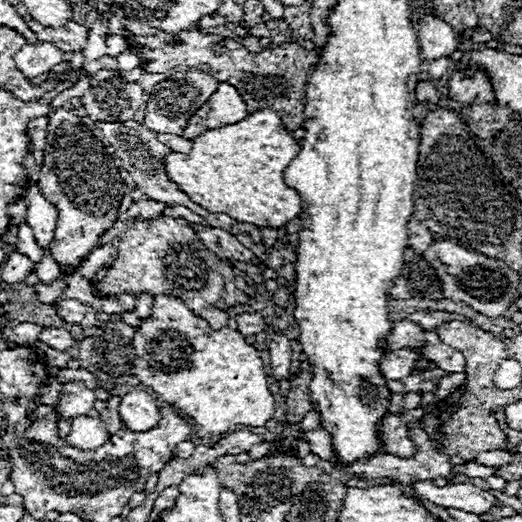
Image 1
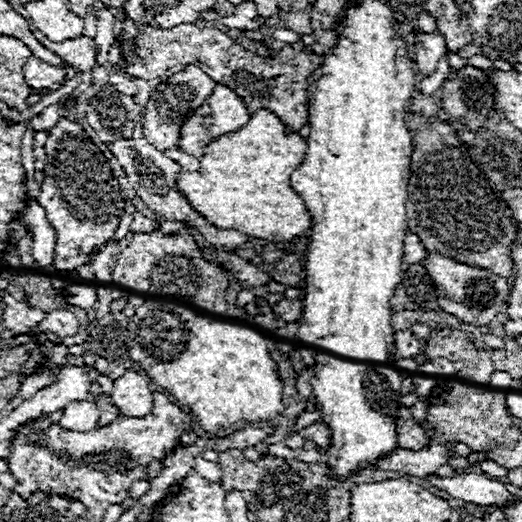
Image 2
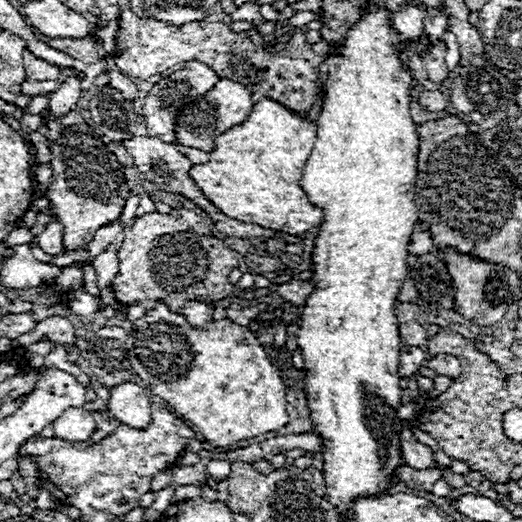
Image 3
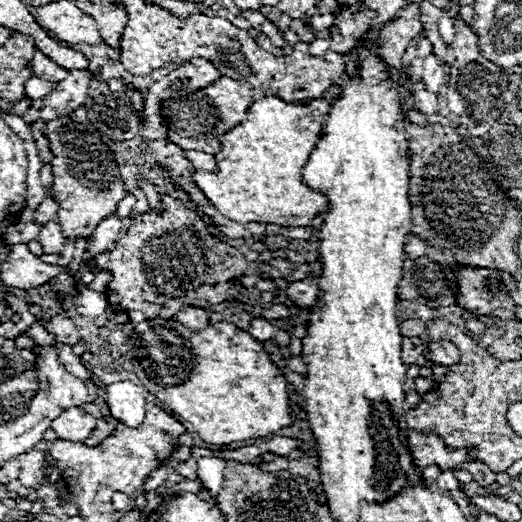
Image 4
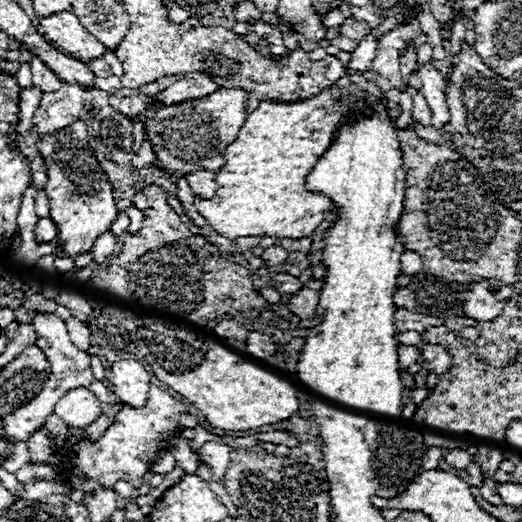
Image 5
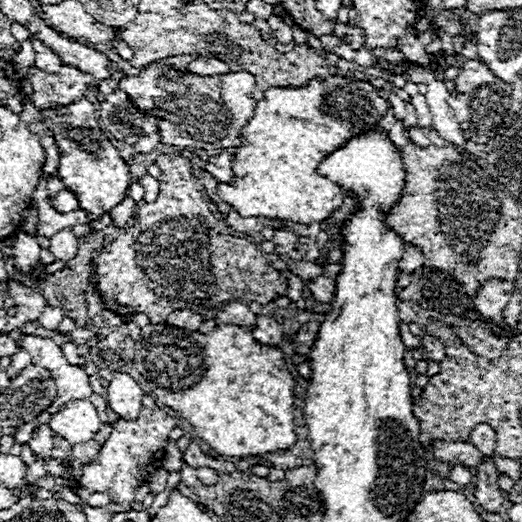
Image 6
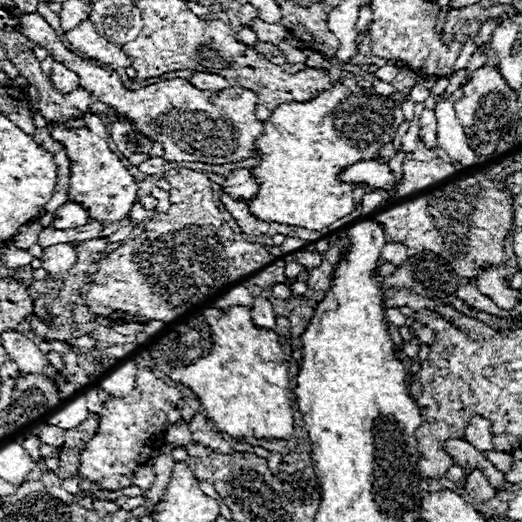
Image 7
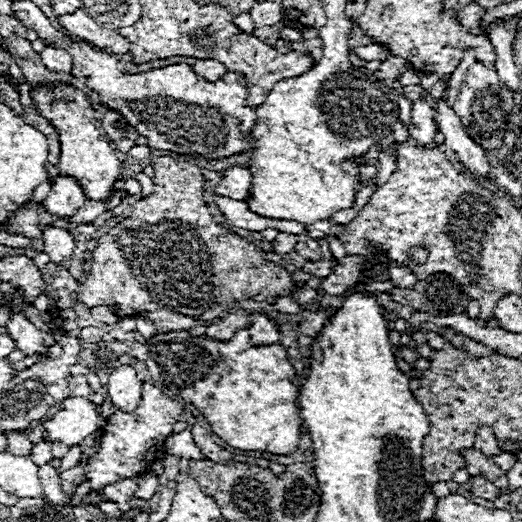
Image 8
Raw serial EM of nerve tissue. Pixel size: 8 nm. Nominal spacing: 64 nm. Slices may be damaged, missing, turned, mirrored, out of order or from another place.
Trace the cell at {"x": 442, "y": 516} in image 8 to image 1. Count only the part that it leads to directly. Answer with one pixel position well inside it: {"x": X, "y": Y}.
{"x": 384, "y": 514}

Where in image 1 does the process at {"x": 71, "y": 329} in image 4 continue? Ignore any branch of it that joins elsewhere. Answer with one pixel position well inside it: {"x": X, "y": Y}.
{"x": 58, "y": 339}

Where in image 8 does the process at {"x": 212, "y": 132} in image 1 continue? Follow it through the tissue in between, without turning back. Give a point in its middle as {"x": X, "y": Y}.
{"x": 307, "y": 128}

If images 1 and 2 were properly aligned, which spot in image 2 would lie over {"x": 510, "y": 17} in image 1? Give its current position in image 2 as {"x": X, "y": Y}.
{"x": 505, "y": 30}

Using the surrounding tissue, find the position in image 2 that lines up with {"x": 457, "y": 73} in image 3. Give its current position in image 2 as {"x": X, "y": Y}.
{"x": 449, "y": 72}

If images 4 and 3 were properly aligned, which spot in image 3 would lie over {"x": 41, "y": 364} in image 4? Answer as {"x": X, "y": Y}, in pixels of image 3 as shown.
{"x": 37, "y": 362}

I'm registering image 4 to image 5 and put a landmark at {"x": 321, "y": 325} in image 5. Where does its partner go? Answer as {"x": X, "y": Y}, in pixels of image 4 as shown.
{"x": 326, "y": 310}

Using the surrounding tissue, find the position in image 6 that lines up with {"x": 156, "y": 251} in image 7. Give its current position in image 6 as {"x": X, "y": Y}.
{"x": 145, "y": 240}

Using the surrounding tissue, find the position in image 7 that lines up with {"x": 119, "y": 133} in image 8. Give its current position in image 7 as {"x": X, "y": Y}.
{"x": 132, "y": 148}

